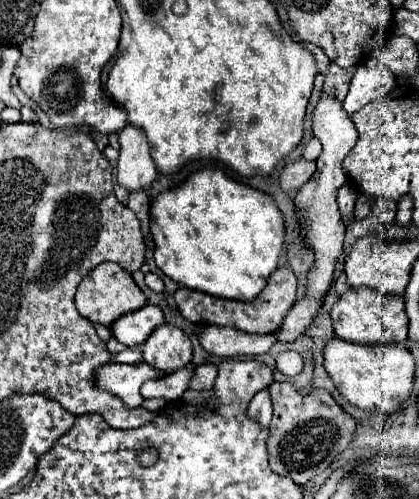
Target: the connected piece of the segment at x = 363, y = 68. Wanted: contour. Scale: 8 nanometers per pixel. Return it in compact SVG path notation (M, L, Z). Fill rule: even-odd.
M368 59L358 65L356 75L352 77L350 91L344 99L346 111L358 111L368 101L384 97L394 89L396 81L392 81L392 73L380 65L376 59Z

